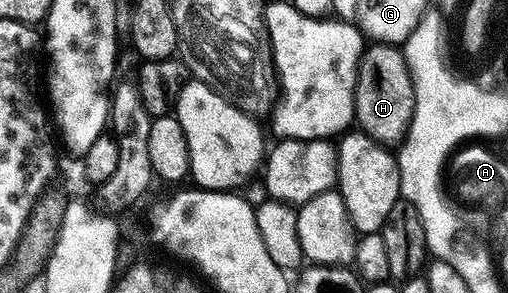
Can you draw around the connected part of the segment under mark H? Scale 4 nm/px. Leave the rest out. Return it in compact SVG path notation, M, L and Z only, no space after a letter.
M373 44L364 53L363 61L357 73L357 92L355 96L355 122L360 133L380 142L386 148L396 147L404 143L409 126L413 122L415 112L415 92L413 91L413 77L409 75L409 66L405 63L405 55L396 45Z

